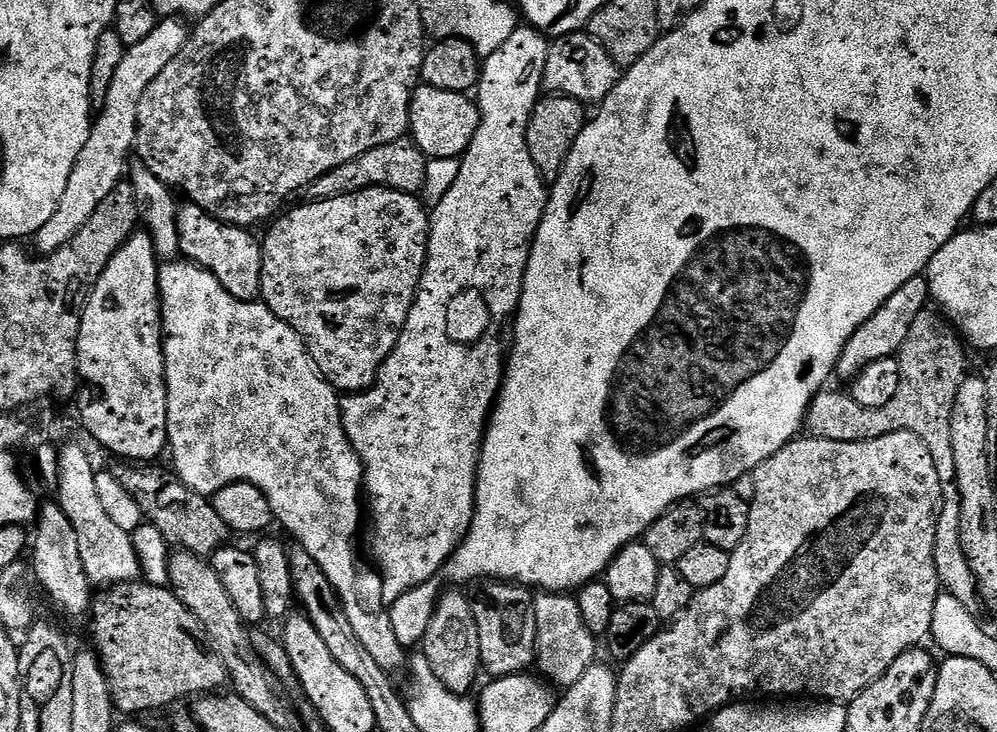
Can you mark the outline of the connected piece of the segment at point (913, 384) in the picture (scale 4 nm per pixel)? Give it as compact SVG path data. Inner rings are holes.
M925 310L914 318L910 334L902 342L898 353L902 382L898 382L898 394L878 410L854 410L851 395L844 392L822 390L810 402L804 416L804 428L813 440L830 442L866 442L882 438L891 432L912 432L930 450L938 466L938 478L944 485L944 501L940 504L938 526L934 530L934 570L938 574L941 589L947 595L958 598L966 610L973 614L981 611L980 595L970 564L962 551L962 510L954 470L954 438L950 434L950 414L954 410L954 398L969 371L964 357L966 344L955 327L939 311Z

